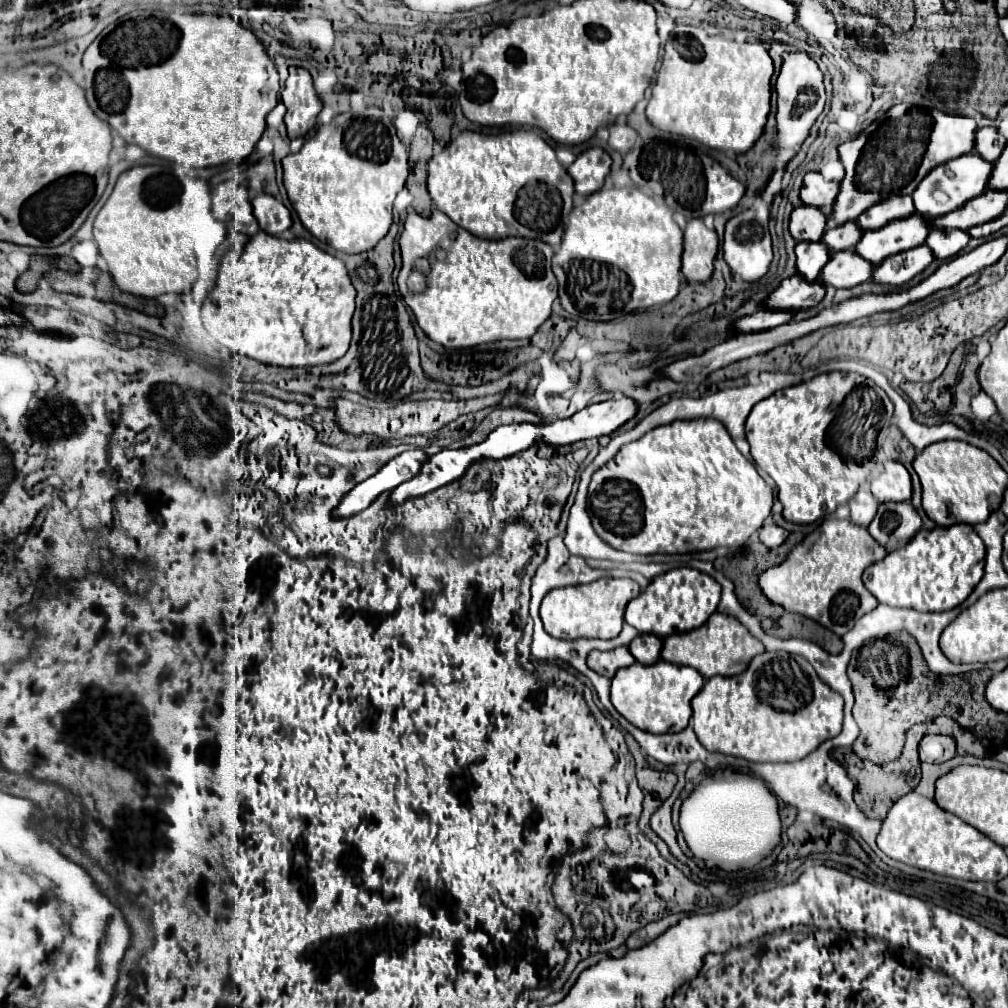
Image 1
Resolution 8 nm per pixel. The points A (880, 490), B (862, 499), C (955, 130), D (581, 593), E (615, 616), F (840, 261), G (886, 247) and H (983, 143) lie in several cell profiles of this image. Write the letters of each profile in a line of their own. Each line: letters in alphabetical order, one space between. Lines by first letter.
A
B
C
D E
F
G
H

